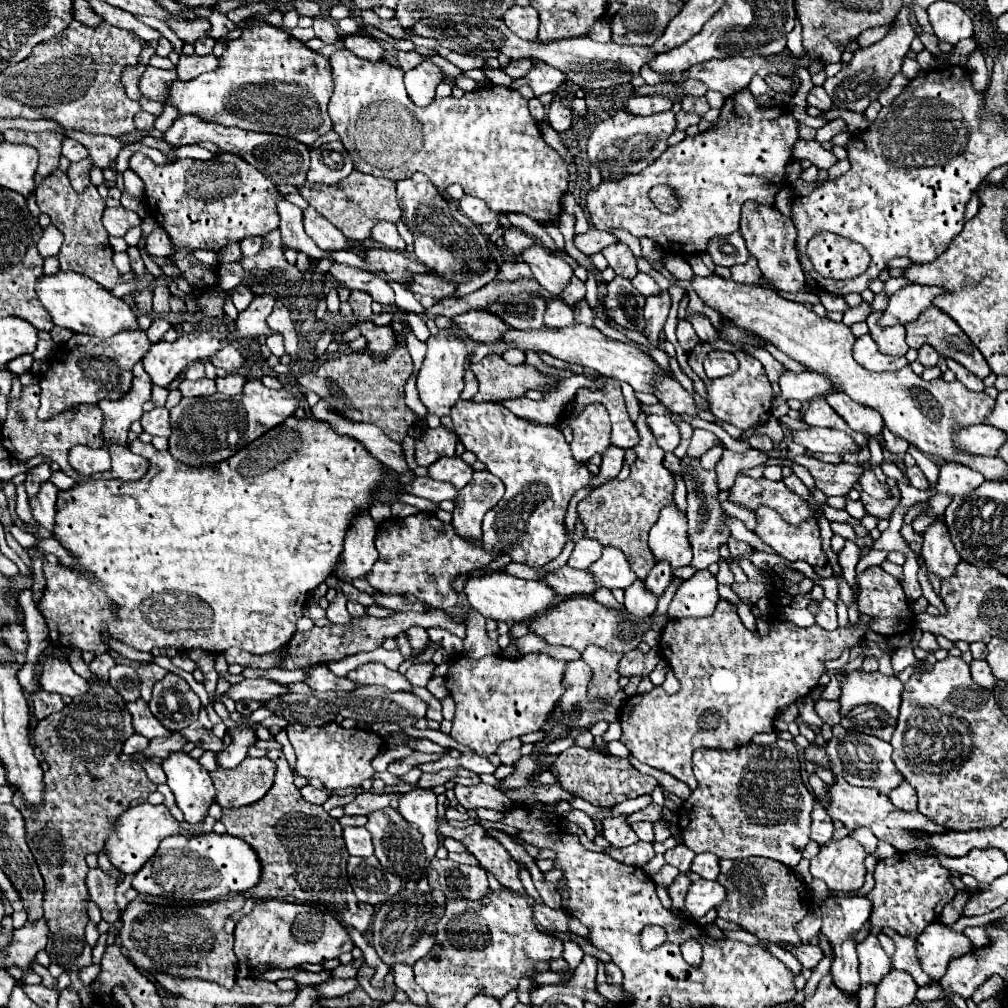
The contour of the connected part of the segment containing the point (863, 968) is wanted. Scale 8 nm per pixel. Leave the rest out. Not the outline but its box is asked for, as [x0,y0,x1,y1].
[857,936,889,984]

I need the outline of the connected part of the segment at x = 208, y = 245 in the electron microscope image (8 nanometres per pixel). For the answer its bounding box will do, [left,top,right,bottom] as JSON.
[129,152,283,292]

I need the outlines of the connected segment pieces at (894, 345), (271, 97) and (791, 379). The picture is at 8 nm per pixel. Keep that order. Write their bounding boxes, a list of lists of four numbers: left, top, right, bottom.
[[867,312,909,356],[167,24,333,146],[771,371,835,416]]

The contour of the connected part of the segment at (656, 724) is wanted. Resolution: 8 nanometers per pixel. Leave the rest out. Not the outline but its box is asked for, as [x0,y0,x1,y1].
[619,568,913,790]

